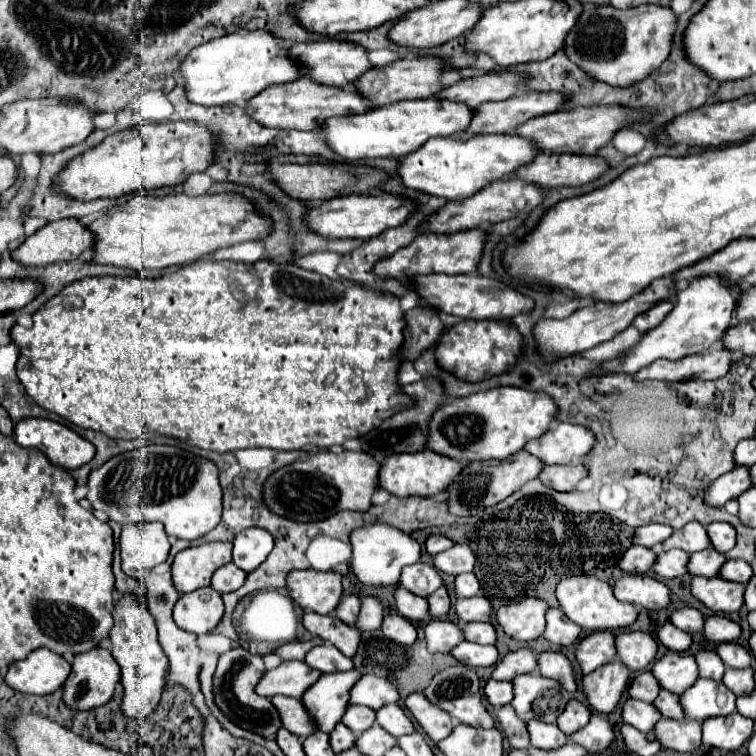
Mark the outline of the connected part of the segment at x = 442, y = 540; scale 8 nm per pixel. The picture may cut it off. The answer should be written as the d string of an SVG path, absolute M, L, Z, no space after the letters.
M430 535L428 539L426 539L426 551L430 553L430 555L436 555L436 553L440 553L440 551L446 551L446 549L450 549L454 543L448 539L448 537L444 537L444 535Z

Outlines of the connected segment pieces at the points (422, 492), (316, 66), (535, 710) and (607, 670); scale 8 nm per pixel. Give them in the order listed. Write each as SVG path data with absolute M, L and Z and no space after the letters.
M430 449L416 451L416 453L392 453L392 457L386 457L380 469L380 487L388 489L392 495L408 497L408 495L420 495L420 497L434 497L444 495L444 489L452 483L452 477L460 473L468 463L452 461L452 457L444 457L440 453L432 453Z
M324 37L320 41L294 43L290 55L296 61L300 61L300 65L304 67L304 75L310 75L314 81L324 83L324 85L344 87L346 83L354 83L360 75L364 75L364 71L372 69L372 63L368 59L368 49L362 47L360 43L354 43L354 41L334 39L334 43L328 43L328 37Z
M538 671L518 675L514 681L512 705L520 719L540 719L544 723L556 723L564 711L570 695L568 691L548 677L540 677Z
M612 661L604 667L598 667L590 675L582 677L584 693L588 695L590 709L598 713L610 713L616 709L622 693L628 687L630 669L620 665L620 661Z

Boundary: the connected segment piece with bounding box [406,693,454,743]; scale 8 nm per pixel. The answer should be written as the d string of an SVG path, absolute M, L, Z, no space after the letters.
M412 693L406 699L406 707L412 711L412 715L416 717L416 721L424 727L426 735L438 743L440 739L448 737L454 729L452 717L450 713L444 713L440 709L436 709L436 705L432 705L424 693Z

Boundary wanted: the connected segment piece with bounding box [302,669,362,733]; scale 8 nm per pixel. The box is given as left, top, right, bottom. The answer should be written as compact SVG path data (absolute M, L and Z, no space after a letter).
M356 669L346 671L346 673L322 675L316 681L316 685L312 685L308 693L304 693L302 697L304 705L308 707L320 731L330 733L334 725L342 719L344 711L350 705L352 685L356 685L360 677L362 675Z

